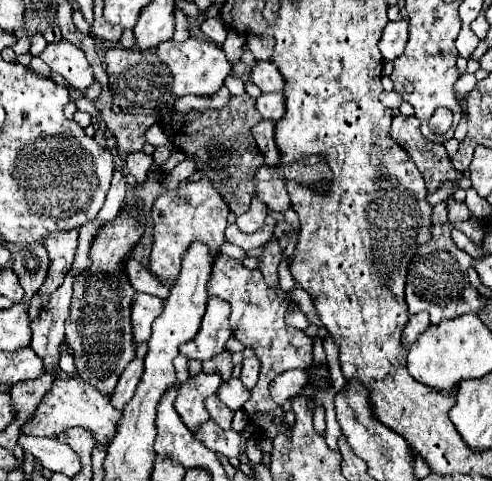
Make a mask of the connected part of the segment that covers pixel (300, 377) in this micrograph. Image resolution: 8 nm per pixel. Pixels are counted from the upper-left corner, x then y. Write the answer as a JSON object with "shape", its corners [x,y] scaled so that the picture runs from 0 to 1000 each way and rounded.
{"shape":[[[589,767],[589,771],[577,771],[573,780],[565,780],[553,796],[549,796],[549,821],[553,830],[573,842],[577,834],[602,825],[618,805],[622,796],[630,792],[626,775],[614,771],[614,767]]]}

